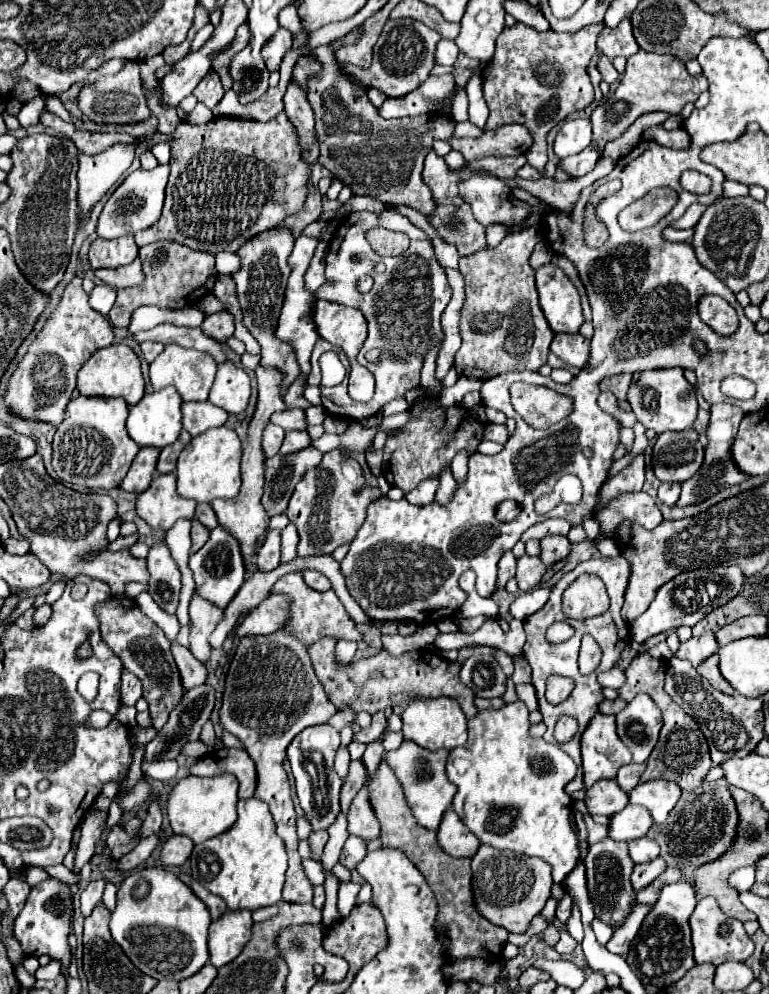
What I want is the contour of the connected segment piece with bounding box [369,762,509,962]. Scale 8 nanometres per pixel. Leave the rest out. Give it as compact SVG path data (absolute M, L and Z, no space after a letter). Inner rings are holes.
M381 762L379 770L375 772L371 780L371 806L381 822L381 842L383 846L397 848L405 852L405 856L419 868L419 872L425 876L429 888L435 892L437 900L437 918L435 918L435 932L441 928L445 930L447 938L453 942L453 958L483 958L487 962L497 962L503 956L503 948L507 944L509 932L505 928L499 928L491 924L487 918L479 916L473 900L473 888L471 888L471 860L469 858L451 858L443 848L437 844L435 832L423 828L413 818L405 798L403 790L391 772L391 768Z

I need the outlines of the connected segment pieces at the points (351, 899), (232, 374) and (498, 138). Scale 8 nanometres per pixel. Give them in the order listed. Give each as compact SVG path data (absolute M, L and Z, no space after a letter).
M349 882L349 884L341 884L339 886L339 894L337 894L337 910L341 916L347 916L351 912L351 908L355 908L357 902L357 892L359 892L359 884Z
M231 360L219 364L217 378L209 394L209 402L223 408L229 414L243 412L251 396L249 376L243 368L235 366Z
M507 124L495 132L485 132L479 138L451 140L453 150L461 152L467 162L487 156L519 156L533 146L533 136L521 124Z

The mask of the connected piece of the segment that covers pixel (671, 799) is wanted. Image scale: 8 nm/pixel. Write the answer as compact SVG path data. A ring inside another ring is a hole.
M651 780L651 782L637 784L631 790L629 792L629 802L645 806L651 812L655 824L661 824L661 822L667 820L671 808L679 800L679 796L681 796L681 788L675 782Z

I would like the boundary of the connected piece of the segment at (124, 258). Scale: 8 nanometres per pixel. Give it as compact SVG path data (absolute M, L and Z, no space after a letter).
M127 234L123 238L115 240L103 240L95 238L89 248L89 262L93 270L99 268L119 268L127 266L137 258L137 244L133 242L133 236Z

